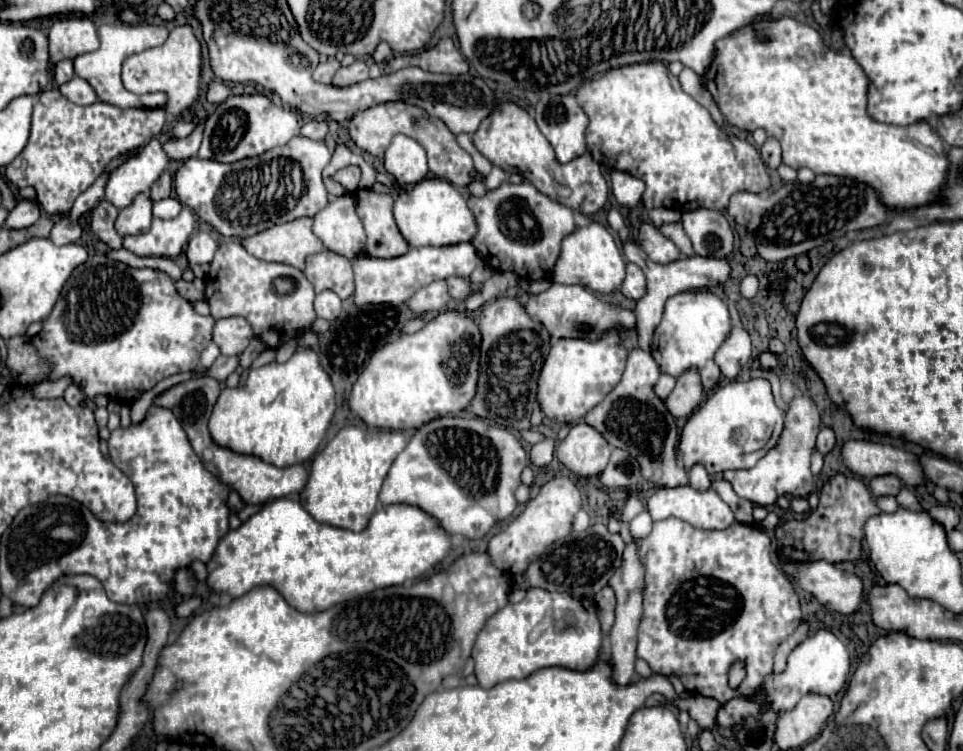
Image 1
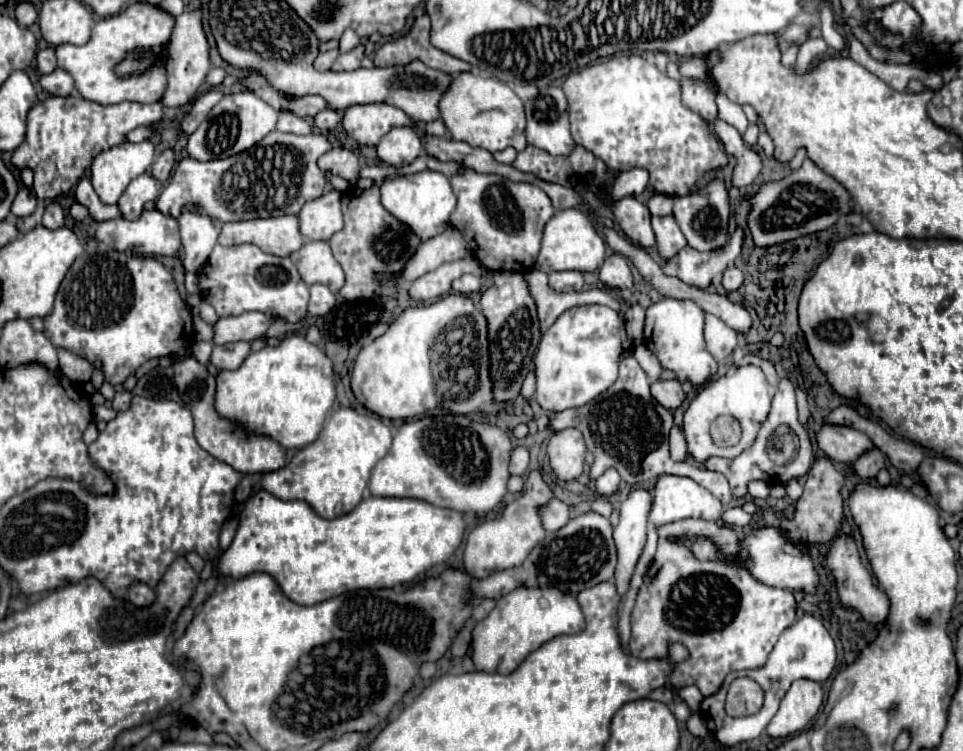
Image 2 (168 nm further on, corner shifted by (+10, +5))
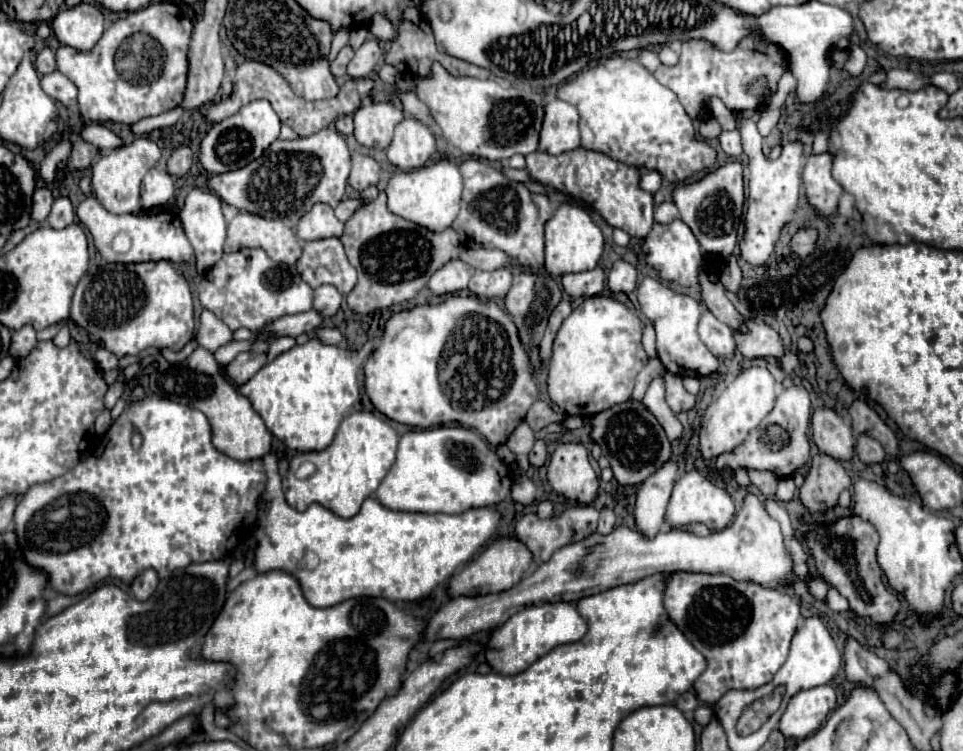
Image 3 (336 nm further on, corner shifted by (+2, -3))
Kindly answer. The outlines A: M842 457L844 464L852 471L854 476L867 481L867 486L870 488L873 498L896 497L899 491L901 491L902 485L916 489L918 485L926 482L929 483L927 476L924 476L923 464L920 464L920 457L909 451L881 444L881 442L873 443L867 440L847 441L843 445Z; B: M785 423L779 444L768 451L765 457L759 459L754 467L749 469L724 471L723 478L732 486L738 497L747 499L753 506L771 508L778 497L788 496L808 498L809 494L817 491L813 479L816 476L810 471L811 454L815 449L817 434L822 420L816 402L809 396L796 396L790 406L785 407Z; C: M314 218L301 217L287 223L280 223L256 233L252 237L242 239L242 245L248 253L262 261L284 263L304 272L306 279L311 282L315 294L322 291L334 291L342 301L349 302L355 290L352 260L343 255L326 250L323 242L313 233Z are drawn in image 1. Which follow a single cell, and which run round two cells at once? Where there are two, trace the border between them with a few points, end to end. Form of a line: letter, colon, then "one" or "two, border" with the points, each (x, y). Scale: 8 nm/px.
A: two, border (867, 481), (874, 476), (894, 474), (903, 484)
B: one
C: two, border (325, 250), (323, 249), (311, 254), (305, 260), (304, 271)

